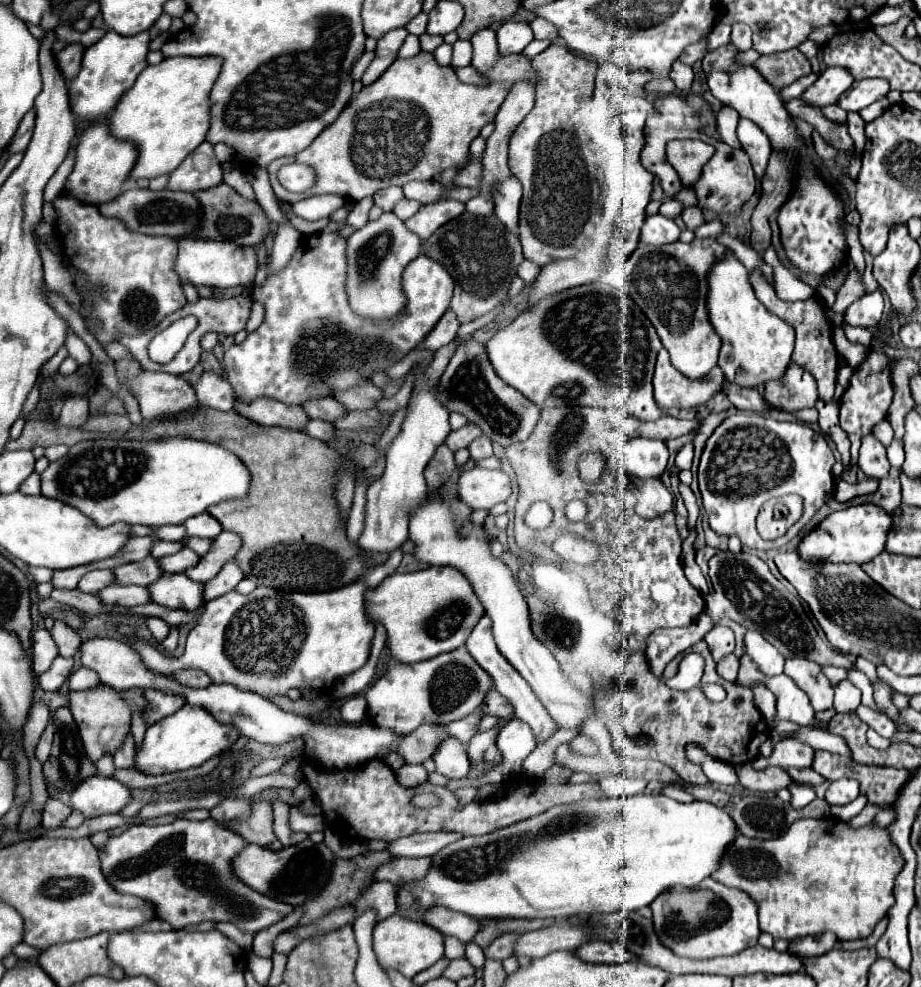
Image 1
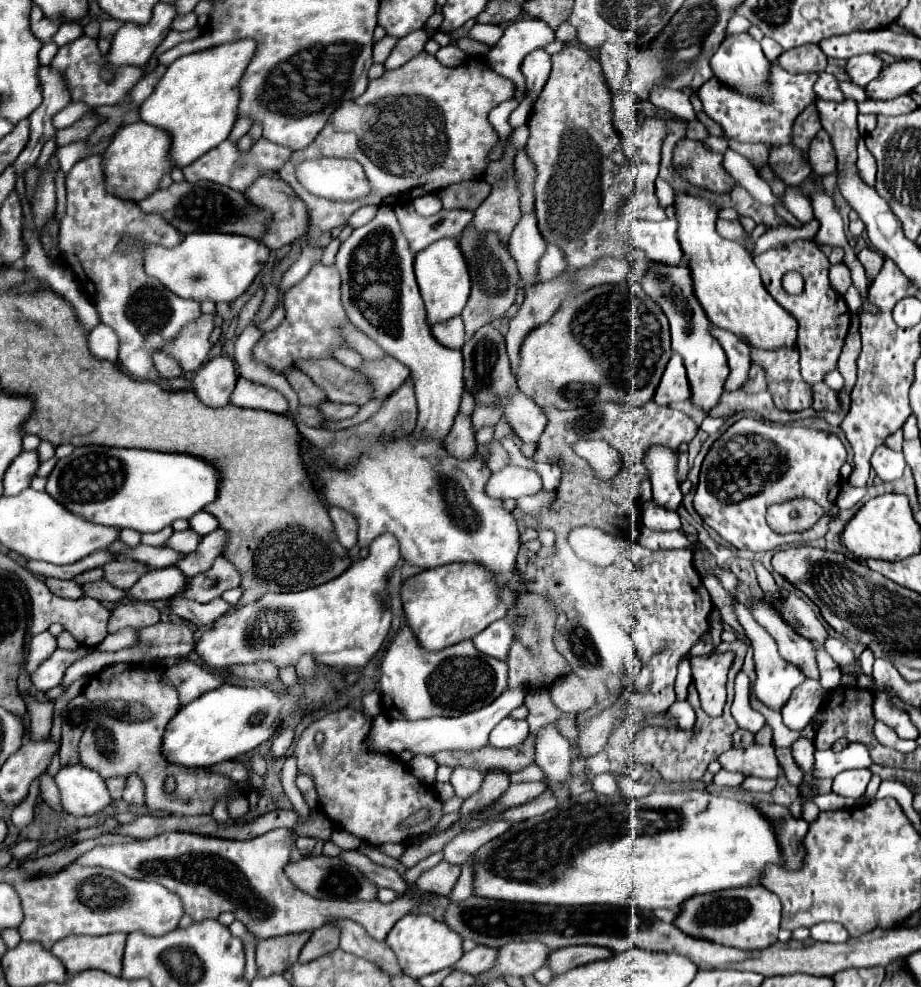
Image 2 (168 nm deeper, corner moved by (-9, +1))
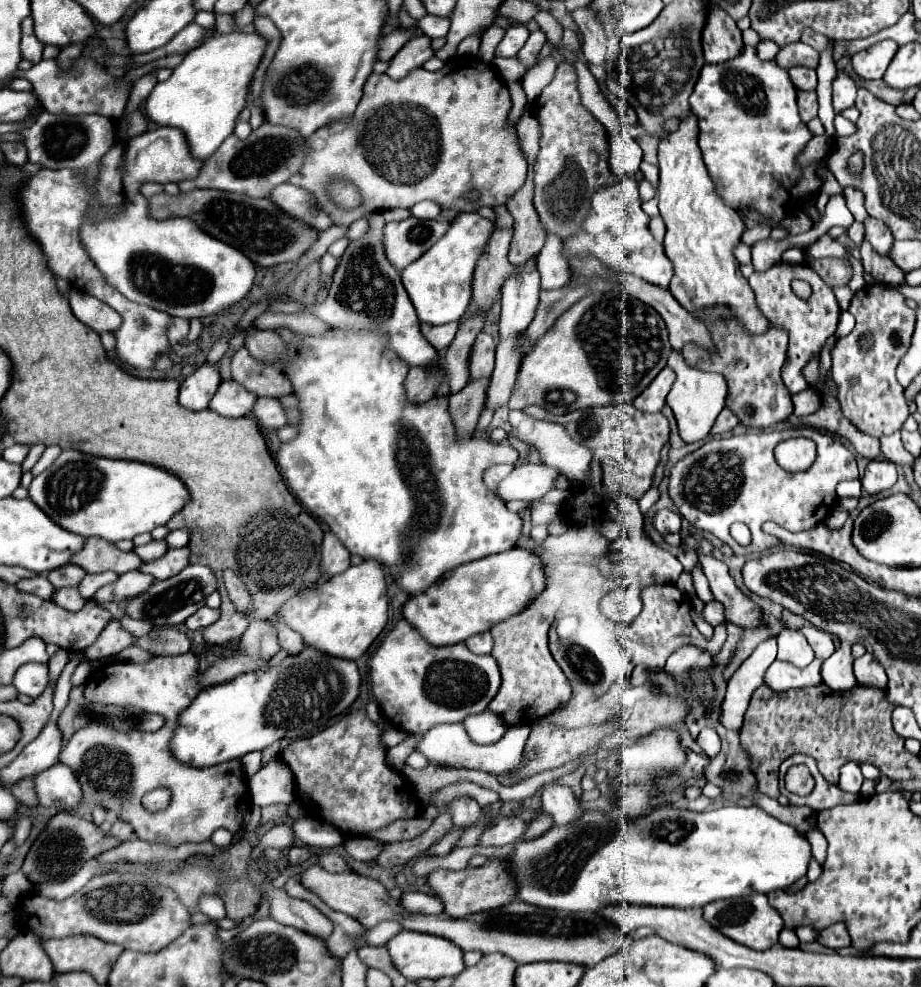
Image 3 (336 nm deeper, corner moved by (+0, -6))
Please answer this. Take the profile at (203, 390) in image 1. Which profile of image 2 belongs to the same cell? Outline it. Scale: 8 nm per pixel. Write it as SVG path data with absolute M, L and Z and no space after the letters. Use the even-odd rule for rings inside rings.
M228 356L208 360L194 376L196 396L210 408L224 408L230 404L230 396L236 384L236 368Z

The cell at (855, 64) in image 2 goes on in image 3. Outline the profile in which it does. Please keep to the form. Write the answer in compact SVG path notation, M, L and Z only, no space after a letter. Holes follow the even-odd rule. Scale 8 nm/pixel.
M891 39L879 41L865 51L853 55L853 69L863 79L883 79L893 55L897 53L899 45Z

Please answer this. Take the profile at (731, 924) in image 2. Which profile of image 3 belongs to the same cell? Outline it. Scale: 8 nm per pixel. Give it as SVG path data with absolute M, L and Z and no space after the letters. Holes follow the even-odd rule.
M753 895L753 897L739 897L739 899L723 899L723 901L713 901L709 905L705 905L703 909L703 917L717 927L723 935L727 935L729 939L747 945L751 949L763 951L767 947L771 947L773 943L777 943L779 933L783 929L783 919L781 915L769 905L767 895Z

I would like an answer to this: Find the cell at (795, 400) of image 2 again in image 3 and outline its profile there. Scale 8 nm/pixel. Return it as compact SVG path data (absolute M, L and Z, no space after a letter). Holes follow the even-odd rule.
M705 311L705 315L693 315L709 327L709 335L713 343L717 343L717 351L709 353L697 343L685 343L681 349L687 365L697 367L701 371L717 371L725 377L729 395L727 407L735 413L741 425L745 427L771 427L775 423L783 423L793 413L793 403L787 387L781 381L781 367L787 355L789 337L779 327L769 325L765 335L749 335L741 323L733 323L733 319L725 319L725 311Z

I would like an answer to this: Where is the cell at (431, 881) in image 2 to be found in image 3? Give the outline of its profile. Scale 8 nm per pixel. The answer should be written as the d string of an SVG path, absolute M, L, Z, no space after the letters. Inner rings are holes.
M493 859L483 867L469 867L463 871L437 869L429 873L429 885L433 887L435 895L443 899L445 911L449 911L449 915L455 919L471 915L475 911L491 911L505 903L517 901L517 887L513 887L513 879L509 879L509 873L505 867L501 867L501 859Z

